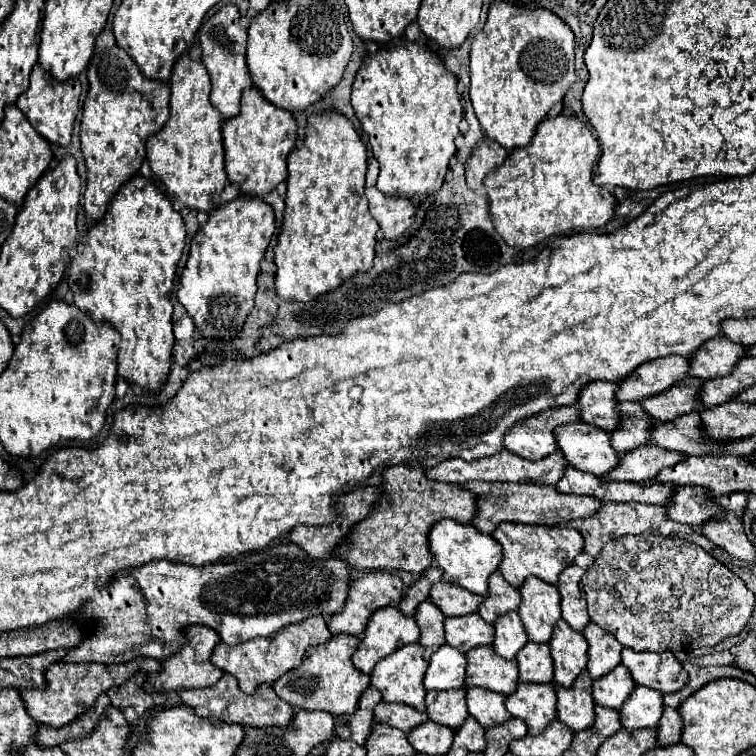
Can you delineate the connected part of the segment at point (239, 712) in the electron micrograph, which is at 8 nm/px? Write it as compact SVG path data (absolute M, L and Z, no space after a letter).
M224 673L222 679L218 679L218 683L208 689L182 689L178 691L178 695L184 705L192 707L200 717L216 717L226 723L238 723L244 727L286 727L292 721L292 707L288 703L282 703L282 699L278 699L270 685L262 683L254 691L254 695L246 695L238 689L238 683L230 673Z

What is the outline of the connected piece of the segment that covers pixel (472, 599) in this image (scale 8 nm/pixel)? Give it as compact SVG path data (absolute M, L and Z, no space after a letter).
M438 581L430 589L430 599L432 603L446 615L446 617L460 617L466 613L476 613L482 597L474 595L462 587Z

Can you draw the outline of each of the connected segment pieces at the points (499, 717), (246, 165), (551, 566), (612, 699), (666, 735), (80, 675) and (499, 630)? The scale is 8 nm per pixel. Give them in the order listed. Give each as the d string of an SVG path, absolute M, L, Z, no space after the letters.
M466 687L466 705L468 713L484 727L494 727L508 721L512 715L504 707L504 695L484 689L484 687Z
M248 87L242 93L240 113L222 125L222 143L228 181L238 183L246 195L262 197L288 177L286 159L296 143L296 121L292 113L264 99L256 87Z
M506 521L506 523L500 523L490 535L502 545L502 551L504 551L500 571L504 575L504 579L516 589L530 575L540 577L548 583L556 583L562 569L566 569L572 563L572 559L578 553L582 553L582 547L584 547L582 535L570 527L524 525L524 523L512 523L512 521L508 523Z
M624 665L614 667L614 671L604 675L602 679L594 679L592 683L594 701L610 709L620 709L630 691L634 691L634 681Z
M664 707L664 715L660 719L660 725L656 727L656 739L660 745L678 743L682 733L682 717L676 709Z
M132 659L130 663L118 663L118 665L102 665L102 663L52 663L46 669L46 687L42 689L28 689L18 691L22 695L22 701L26 703L26 711L36 723L62 727L70 721L74 721L80 713L84 713L90 703L96 701L96 697L110 687L122 685L126 679L130 679L136 671L144 673L156 673L162 665L156 659Z
M508 611L504 613L496 623L496 635L494 635L494 643L492 647L496 649L496 653L504 659L514 659L516 653L528 643L526 631L522 627L522 621L518 617L516 611Z

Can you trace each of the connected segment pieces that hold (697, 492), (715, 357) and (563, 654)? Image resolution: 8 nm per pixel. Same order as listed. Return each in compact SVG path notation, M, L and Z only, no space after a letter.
M676 487L670 503L666 505L668 519L676 523L690 525L698 529L704 521L710 517L716 517L720 513L720 507L712 501L712 497L706 495L702 487Z
M716 335L708 343L704 343L694 355L690 355L690 377L698 379L714 379L724 377L732 371L736 361L744 355L746 349L742 345L732 343L728 337Z
M564 619L554 625L550 639L550 655L554 659L554 681L570 687L588 663L588 643L582 633L574 631Z

